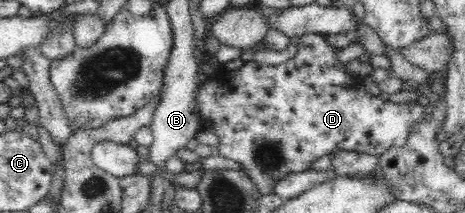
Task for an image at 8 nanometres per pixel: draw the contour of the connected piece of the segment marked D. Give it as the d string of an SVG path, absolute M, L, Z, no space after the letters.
M309 33L300 36L295 56L281 64L258 64L253 60L245 62L237 71L221 72L204 83L197 80L200 129L216 132L219 139L217 153L240 164L254 183L258 196L275 194L279 180L311 169L313 162L335 150L381 155L391 148L403 148L411 126L426 115L420 103L385 102L377 93L365 89L363 78L344 73L343 64L335 59L337 50L327 45L323 35Z

